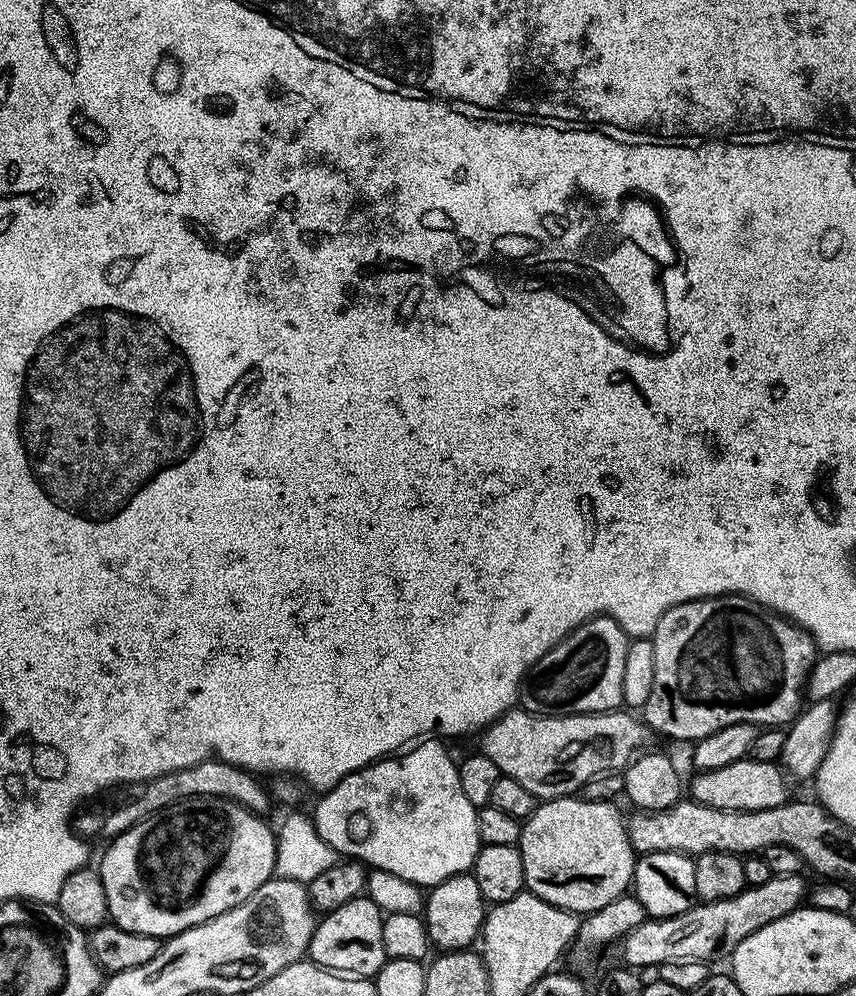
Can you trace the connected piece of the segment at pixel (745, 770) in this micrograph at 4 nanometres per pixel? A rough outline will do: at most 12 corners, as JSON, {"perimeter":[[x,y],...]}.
{"perimeter":[[733,758],[697,771],[691,799],[753,812],[789,803],[776,762]]}

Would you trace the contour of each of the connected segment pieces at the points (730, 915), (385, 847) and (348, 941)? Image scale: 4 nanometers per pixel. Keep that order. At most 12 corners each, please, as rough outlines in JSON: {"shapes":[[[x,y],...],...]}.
{"shapes":[[[803,875],[645,918],[619,945],[635,969],[712,962],[806,900]],[[440,740],[321,795],[333,852],[424,890],[465,875],[478,809]],[[364,894],[312,932],[311,963],[375,977],[385,913]]]}

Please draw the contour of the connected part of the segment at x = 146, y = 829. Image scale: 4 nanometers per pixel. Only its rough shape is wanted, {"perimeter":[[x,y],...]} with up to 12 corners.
{"perimeter":[[185,800],[98,863],[111,923],[167,938],[273,879],[278,837]]}

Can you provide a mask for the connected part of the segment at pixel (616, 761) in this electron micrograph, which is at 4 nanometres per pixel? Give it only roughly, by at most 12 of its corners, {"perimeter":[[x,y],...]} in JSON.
{"perimeter":[[509,710],[479,751],[541,801],[628,767],[650,729],[628,710]]}

